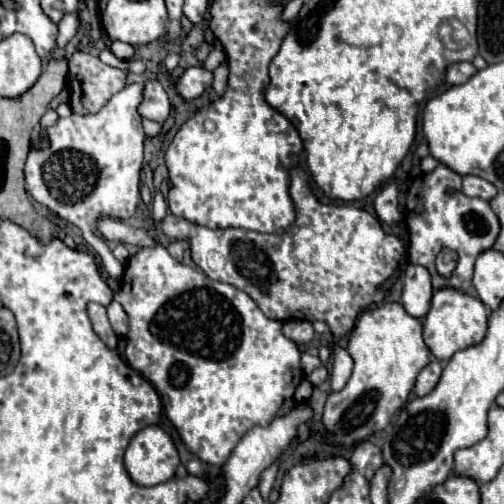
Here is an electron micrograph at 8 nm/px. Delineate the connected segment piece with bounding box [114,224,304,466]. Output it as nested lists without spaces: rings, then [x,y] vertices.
[[[156,224],[146,232],[156,240],[156,246],[140,248],[128,258],[120,292],[114,296],[128,314],[130,324],[124,356],[130,368],[154,386],[162,400],[166,418],[176,426],[190,452],[206,464],[222,466],[250,428],[266,426],[278,414],[284,400],[294,396],[296,386],[304,378],[300,368],[300,350],[282,334],[282,322],[266,318],[246,292],[230,284],[210,280],[202,270],[174,260],[156,238]]]

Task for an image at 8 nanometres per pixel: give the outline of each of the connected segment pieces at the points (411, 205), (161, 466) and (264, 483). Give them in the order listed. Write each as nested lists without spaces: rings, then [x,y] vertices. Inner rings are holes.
[[[436,166],[432,172],[418,176],[408,190],[408,208],[406,208],[406,226],[410,232],[410,246],[408,246],[408,260],[410,264],[424,266],[432,276],[434,290],[454,288],[462,290],[472,280],[472,270],[476,258],[492,250],[496,236],[500,234],[500,220],[492,212],[490,204],[480,198],[466,198],[462,192],[462,178],[448,170],[446,166]],[[448,188],[454,188],[454,194],[448,194]],[[450,248],[458,252],[458,264],[452,278],[442,278],[436,274],[434,258],[440,250]]]
[[[160,426],[140,430],[130,440],[124,456],[124,468],[138,486],[156,486],[172,480],[178,464],[178,452]]]
[[[272,464],[272,466],[270,466],[268,470],[264,470],[264,474],[262,474],[262,480],[260,480],[260,486],[258,486],[258,490],[260,490],[260,494],[264,496],[264,500],[266,500],[266,502],[268,502],[270,490],[272,490],[272,486],[274,486],[276,472],[278,472],[278,464]]]

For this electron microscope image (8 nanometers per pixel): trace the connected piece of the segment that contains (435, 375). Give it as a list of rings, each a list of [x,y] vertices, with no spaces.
[[[432,360],[416,378],[416,386],[414,386],[414,394],[416,396],[426,396],[428,392],[432,392],[432,388],[438,384],[442,374],[442,366],[438,360]]]

